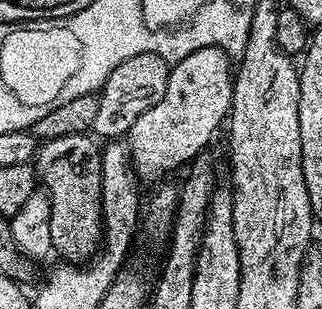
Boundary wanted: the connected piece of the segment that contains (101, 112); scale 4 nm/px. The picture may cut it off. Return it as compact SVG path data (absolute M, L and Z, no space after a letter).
M150 52L122 60L98 91L98 112L94 115L91 133L100 140L120 140L128 135L130 128L134 128L134 120L142 112L150 112L166 96L169 69L170 63L165 58Z

